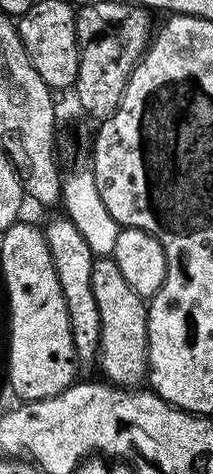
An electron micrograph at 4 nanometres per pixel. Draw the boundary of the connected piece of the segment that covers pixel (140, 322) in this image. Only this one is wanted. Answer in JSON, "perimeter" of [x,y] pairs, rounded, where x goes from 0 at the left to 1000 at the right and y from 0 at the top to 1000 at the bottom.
{"perimeter":[[[516,542],[437,549],[427,608],[460,646],[469,681],[469,736],[460,774],[545,814],[615,819],[681,797],[695,781],[695,694],[681,681],[685,648],[573,584],[545,551]]]}

